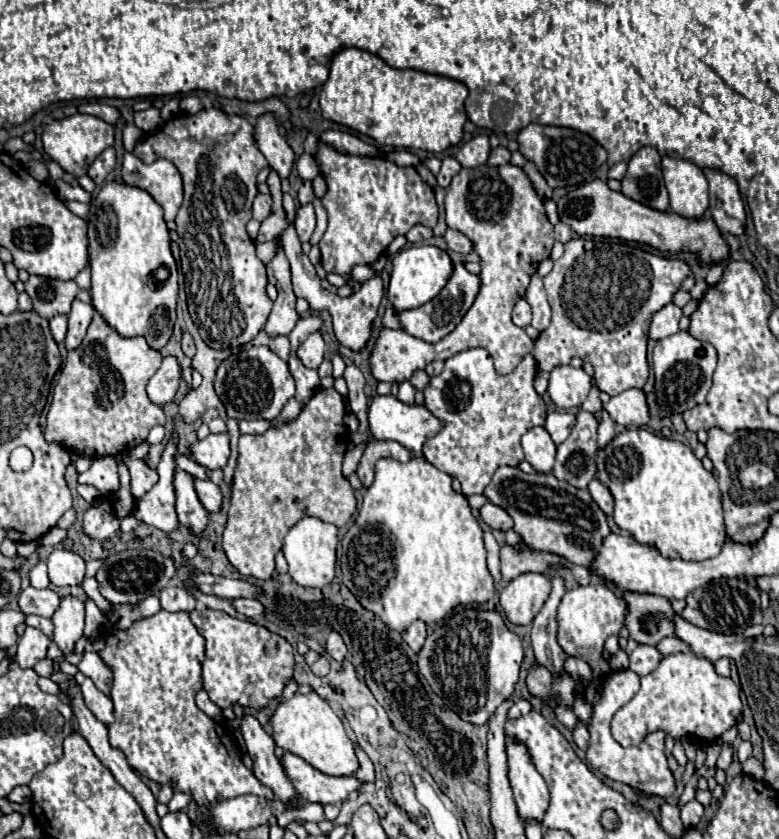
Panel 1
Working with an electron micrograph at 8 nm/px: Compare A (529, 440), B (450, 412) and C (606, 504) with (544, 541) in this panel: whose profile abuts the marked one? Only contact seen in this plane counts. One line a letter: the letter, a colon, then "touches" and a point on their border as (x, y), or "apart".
A: touches (544, 473)
B: touches (496, 471)
C: touches (596, 503)

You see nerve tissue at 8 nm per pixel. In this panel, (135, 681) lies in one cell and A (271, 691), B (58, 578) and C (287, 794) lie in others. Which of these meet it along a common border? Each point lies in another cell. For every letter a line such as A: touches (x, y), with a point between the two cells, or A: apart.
A: touches (204, 648)
B: apart
C: touches (262, 783)

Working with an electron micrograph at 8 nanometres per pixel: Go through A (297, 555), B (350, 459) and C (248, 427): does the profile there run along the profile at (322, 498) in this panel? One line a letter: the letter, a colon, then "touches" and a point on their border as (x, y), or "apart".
A: touches (302, 518)
B: touches (342, 463)
C: touches (256, 434)

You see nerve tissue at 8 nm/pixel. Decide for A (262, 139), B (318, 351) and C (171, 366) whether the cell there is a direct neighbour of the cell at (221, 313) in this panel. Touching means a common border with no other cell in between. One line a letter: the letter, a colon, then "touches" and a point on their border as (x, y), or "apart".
A: touches (259, 148)
B: apart
C: apart

